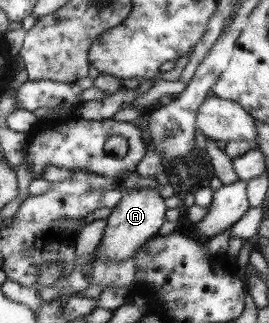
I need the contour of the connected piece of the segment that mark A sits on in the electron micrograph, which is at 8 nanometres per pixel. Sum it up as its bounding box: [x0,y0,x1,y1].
[99,188,166,263]

